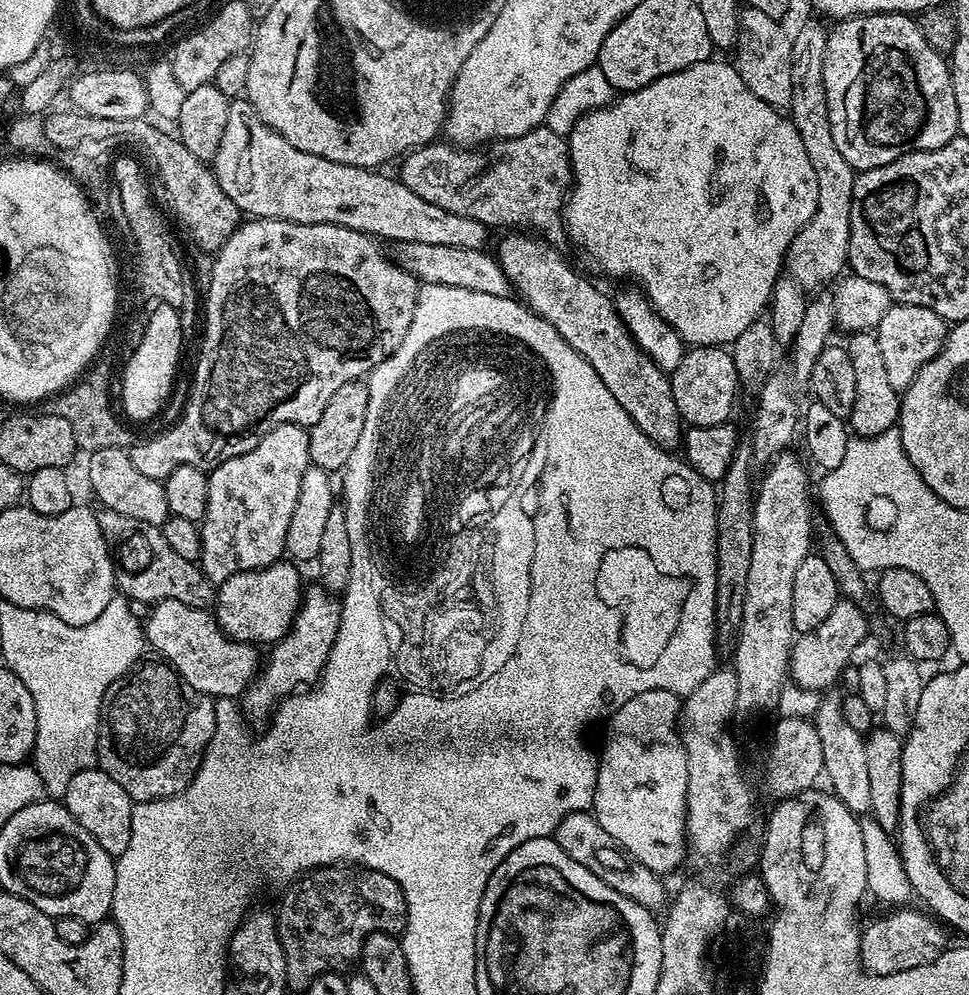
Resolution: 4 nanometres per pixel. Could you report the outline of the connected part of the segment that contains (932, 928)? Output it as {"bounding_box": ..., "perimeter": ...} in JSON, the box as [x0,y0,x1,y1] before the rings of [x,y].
{"bounding_box":[860,906,945,976],"perimeter":[[[904,906],[899,910],[889,911],[892,912],[889,916],[874,921],[869,928],[867,925],[861,931],[860,961],[867,972],[873,976],[898,974],[902,970],[914,970],[918,966],[926,966],[926,962],[934,962],[934,958],[944,953],[945,929],[927,911],[915,912],[914,909],[912,906]]]}

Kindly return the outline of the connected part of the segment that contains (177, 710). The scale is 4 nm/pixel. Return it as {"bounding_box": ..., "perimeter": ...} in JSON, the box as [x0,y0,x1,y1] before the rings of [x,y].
{"bounding_box":[96,663,216,802],"perimeter":[[[141,663],[119,676],[106,690],[100,707],[100,737],[96,739],[98,767],[110,774],[110,778],[114,778],[114,782],[118,782],[118,786],[122,786],[122,790],[126,790],[134,802],[164,800],[186,790],[194,778],[196,767],[200,765],[204,747],[216,729],[213,697],[194,690],[194,686],[185,682],[171,664],[159,663]]]}

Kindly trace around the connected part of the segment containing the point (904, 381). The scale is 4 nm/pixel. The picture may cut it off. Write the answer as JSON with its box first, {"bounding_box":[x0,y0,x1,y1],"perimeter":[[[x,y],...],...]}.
{"bounding_box":[874,303,949,393],"perimeter":[[[893,303],[886,310],[886,314],[882,314],[882,322],[876,325],[874,331],[878,346],[882,350],[886,375],[890,386],[894,386],[896,392],[904,393],[915,378],[917,370],[926,366],[926,362],[930,362],[940,353],[948,336],[948,329],[949,325],[944,319],[926,306]]]}

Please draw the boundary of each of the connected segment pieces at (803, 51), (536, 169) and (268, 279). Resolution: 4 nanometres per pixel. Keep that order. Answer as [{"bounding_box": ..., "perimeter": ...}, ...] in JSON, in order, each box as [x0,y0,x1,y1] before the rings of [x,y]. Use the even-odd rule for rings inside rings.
[{"bounding_box":[786,20,856,290],"perimeter":[[[808,20],[794,32],[790,50],[790,102],[786,112],[802,138],[802,146],[806,146],[810,166],[814,166],[814,174],[818,177],[818,206],[814,210],[814,218],[810,218],[807,226],[796,235],[786,257],[787,275],[806,290],[820,288],[823,284],[831,285],[845,271],[850,250],[850,202],[856,181],[856,172],[850,162],[842,158],[830,130],[824,85],[828,34],[827,27],[823,28],[816,20]]]},{"bounding_box":[398,126,572,246],"perimeter":[[[541,126],[509,140],[498,140],[473,150],[452,142],[433,142],[417,148],[403,157],[398,179],[418,198],[442,206],[442,210],[470,216],[486,226],[505,224],[508,230],[531,230],[553,246],[566,240],[566,201],[572,186],[572,158],[568,155],[568,141],[550,127]]]},{"bounding_box":[130,219,421,481],"perimeter":[[[249,219],[241,223],[219,251],[215,253],[216,261],[212,264],[212,281],[208,284],[208,301],[204,304],[204,341],[200,344],[200,361],[196,364],[196,377],[192,380],[192,393],[184,404],[184,413],[173,428],[144,440],[141,444],[133,443],[130,455],[134,466],[138,466],[138,474],[146,474],[146,478],[164,481],[178,466],[194,466],[211,470],[230,458],[238,458],[238,454],[246,454],[246,450],[254,450],[258,442],[271,428],[283,424],[299,424],[310,426],[322,418],[322,410],[326,410],[326,402],[346,382],[367,377],[373,368],[390,358],[398,346],[406,338],[410,330],[410,322],[414,318],[416,300],[420,297],[421,285],[415,276],[411,276],[405,268],[400,267],[395,259],[380,253],[375,239],[366,232],[359,232],[337,224],[295,224],[289,220]]]}]

